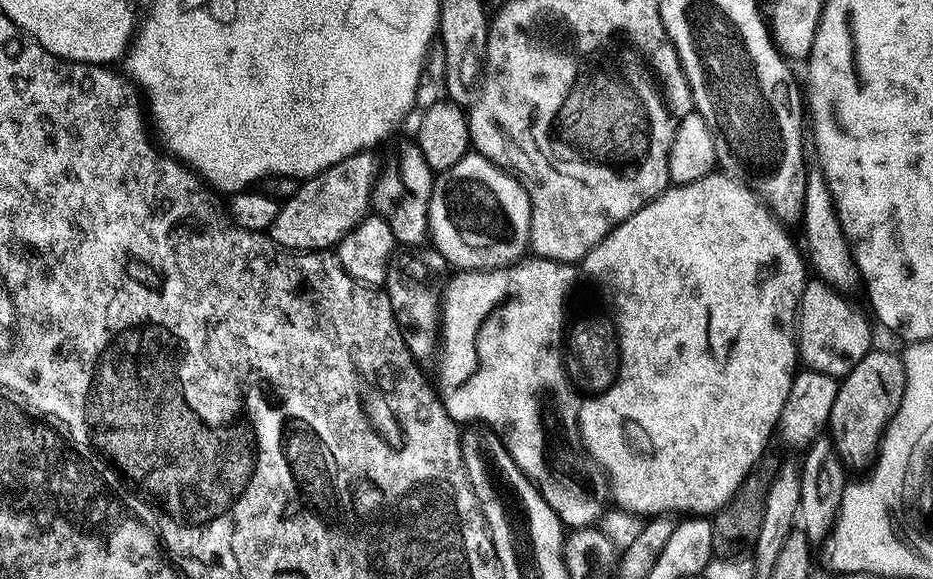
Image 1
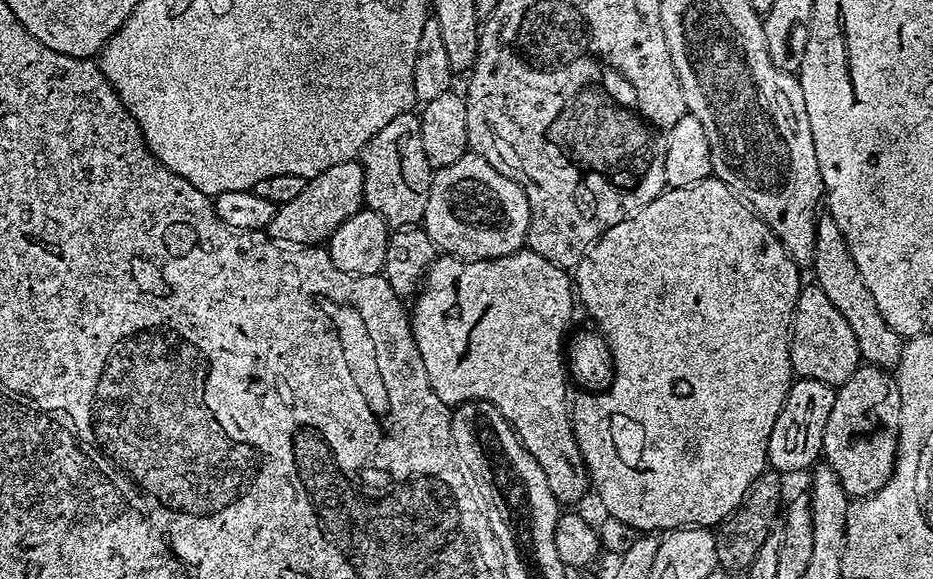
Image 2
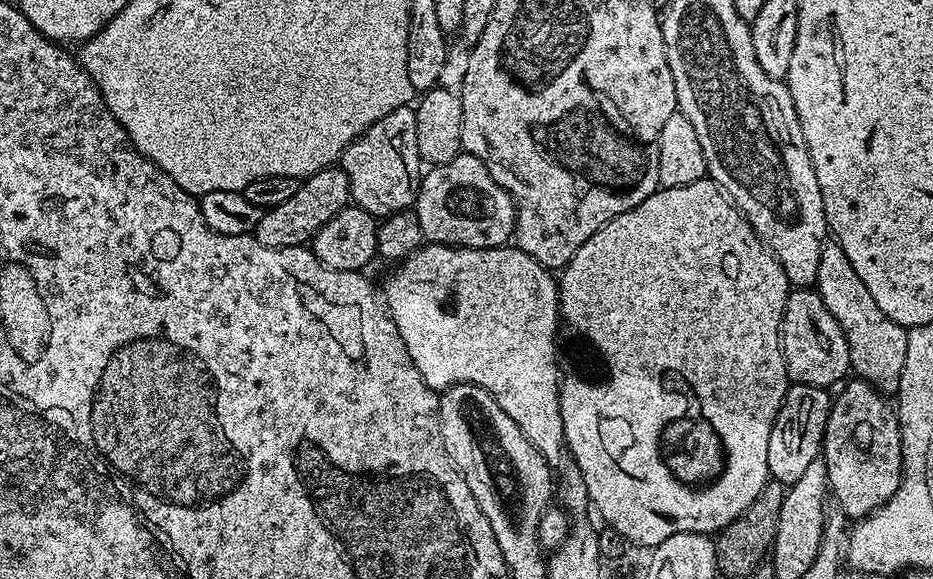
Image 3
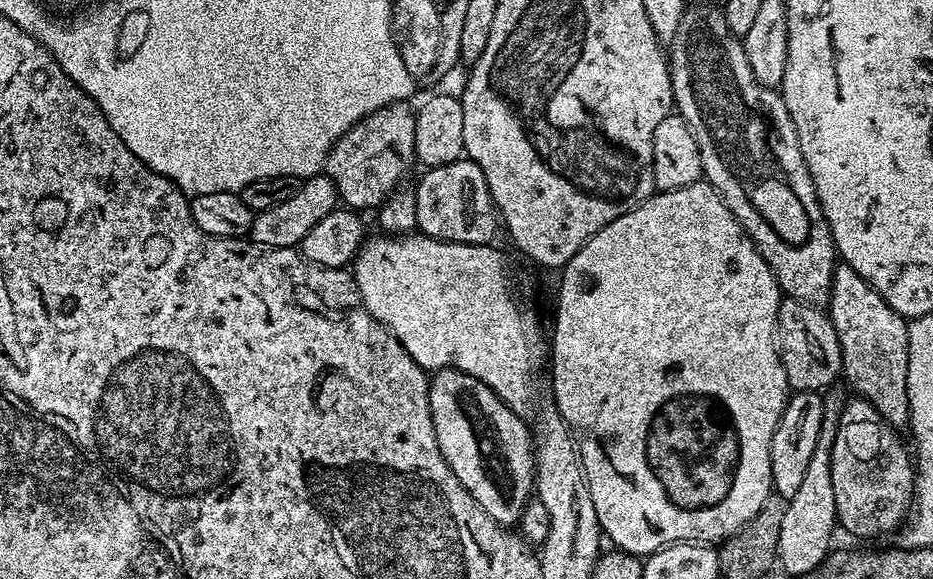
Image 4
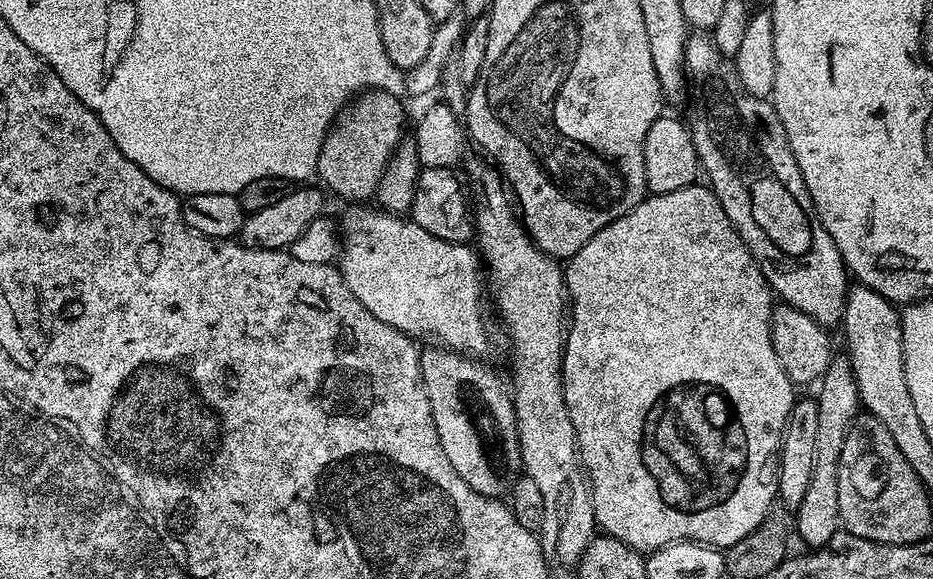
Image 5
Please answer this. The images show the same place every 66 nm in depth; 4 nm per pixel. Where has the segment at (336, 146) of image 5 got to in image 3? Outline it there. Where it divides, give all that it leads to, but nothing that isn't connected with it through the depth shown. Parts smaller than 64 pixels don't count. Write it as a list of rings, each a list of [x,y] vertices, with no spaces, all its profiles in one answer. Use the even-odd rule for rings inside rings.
[[[415,107],[399,108],[386,114],[386,118],[374,122],[374,126],[366,129],[340,155],[338,164],[343,168],[348,179],[350,200],[355,207],[366,210],[371,216],[377,218],[409,211],[415,205],[417,194],[420,193],[422,179],[422,161],[418,154],[418,122],[416,121]]]

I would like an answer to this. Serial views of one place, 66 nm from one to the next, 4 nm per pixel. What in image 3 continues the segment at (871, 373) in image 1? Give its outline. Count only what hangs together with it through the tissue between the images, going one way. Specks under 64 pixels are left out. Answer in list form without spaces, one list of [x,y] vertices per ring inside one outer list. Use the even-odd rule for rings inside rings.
[[[859,378],[849,379],[840,390],[840,393],[835,393],[832,409],[826,422],[822,459],[828,471],[828,487],[834,497],[835,505],[844,512],[849,521],[859,522],[864,517],[871,516],[877,508],[890,500],[892,495],[900,488],[900,482],[904,474],[900,422],[893,405],[892,408],[888,405],[891,403],[886,399],[884,393],[879,392],[877,388],[870,386],[864,380]]]

